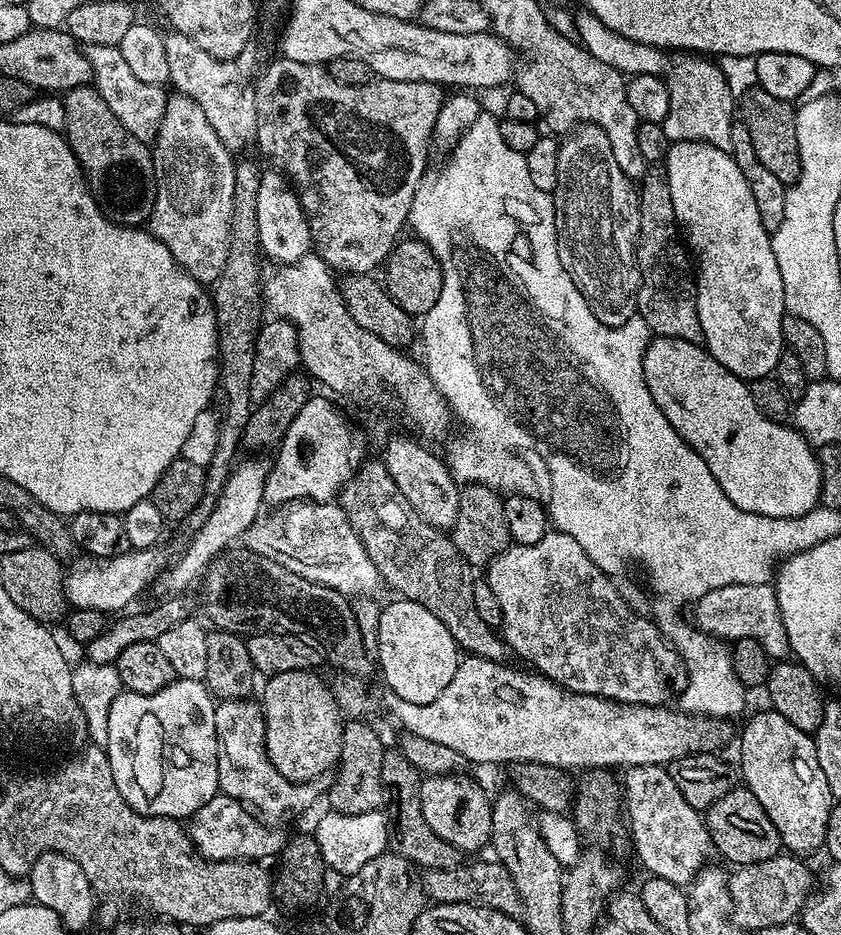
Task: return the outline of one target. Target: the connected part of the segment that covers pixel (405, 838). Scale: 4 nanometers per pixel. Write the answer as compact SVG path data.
M388 750L384 753L384 762L380 771L383 787L396 792L396 820L394 816L394 831L390 836L391 851L400 855L417 869L435 870L438 868L457 868L462 862L462 853L450 842L442 842L430 826L426 826L426 818L422 816L420 801L420 781L422 774L405 758L399 750Z

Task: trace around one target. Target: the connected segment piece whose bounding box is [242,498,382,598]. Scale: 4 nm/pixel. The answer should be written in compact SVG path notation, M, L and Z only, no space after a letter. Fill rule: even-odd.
M308 498L293 500L290 504L273 507L269 516L268 513L261 515L244 533L243 547L277 560L294 574L341 592L343 596L371 597L375 588L381 587L382 581L354 526L350 526L339 503L311 504L310 501Z

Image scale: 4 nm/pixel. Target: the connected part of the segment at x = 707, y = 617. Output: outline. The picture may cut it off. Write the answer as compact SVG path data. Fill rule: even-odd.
M771 583L731 584L712 588L701 600L695 601L695 608L695 627L705 632L709 638L725 642L754 638L754 642L758 642L758 646L762 646L768 657L776 662L783 661L789 655L786 626L780 617L776 590Z

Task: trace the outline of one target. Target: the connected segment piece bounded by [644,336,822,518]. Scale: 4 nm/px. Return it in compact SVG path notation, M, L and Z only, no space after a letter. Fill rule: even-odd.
M657 336L649 339L644 351L644 381L658 402L658 410L666 414L670 426L710 466L710 474L722 486L726 498L750 514L762 514L766 518L794 518L806 514L820 504L820 463L811 444L795 427L779 420L771 420L754 406L748 384L735 376L722 362L718 362L707 348L682 338Z

